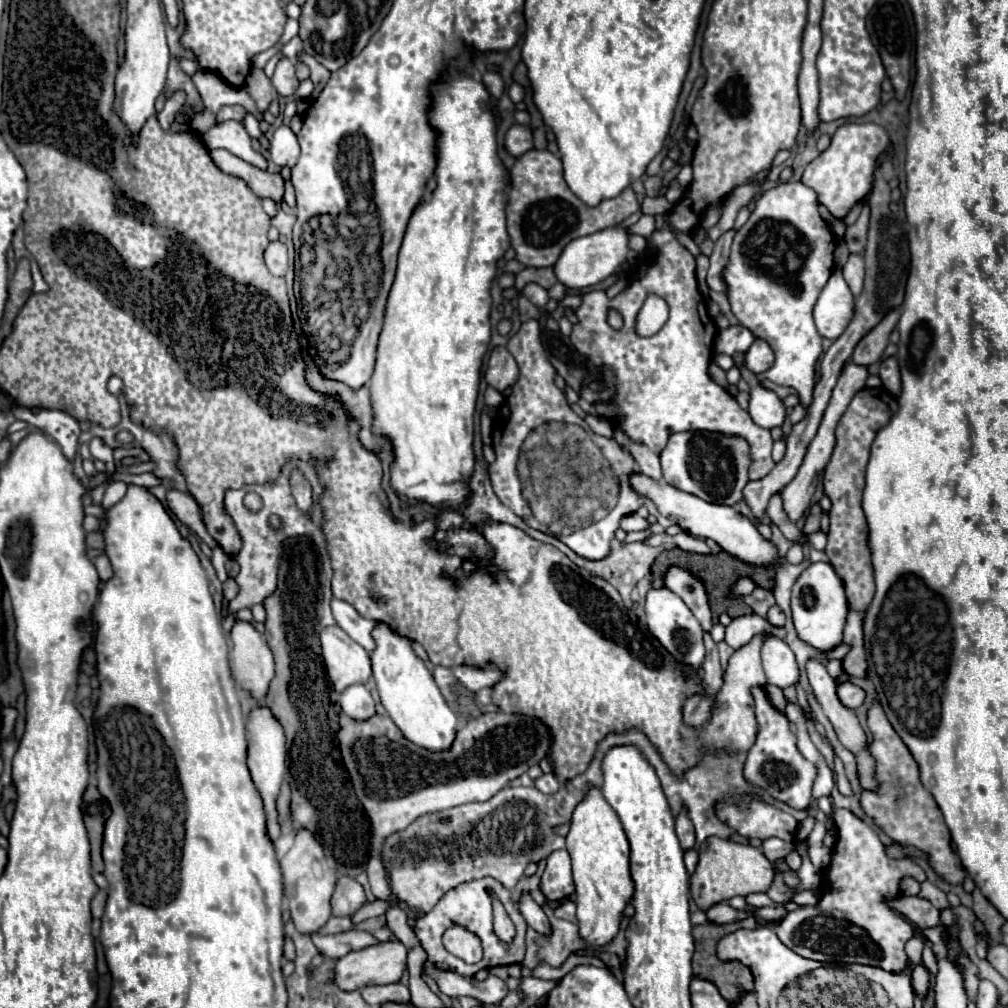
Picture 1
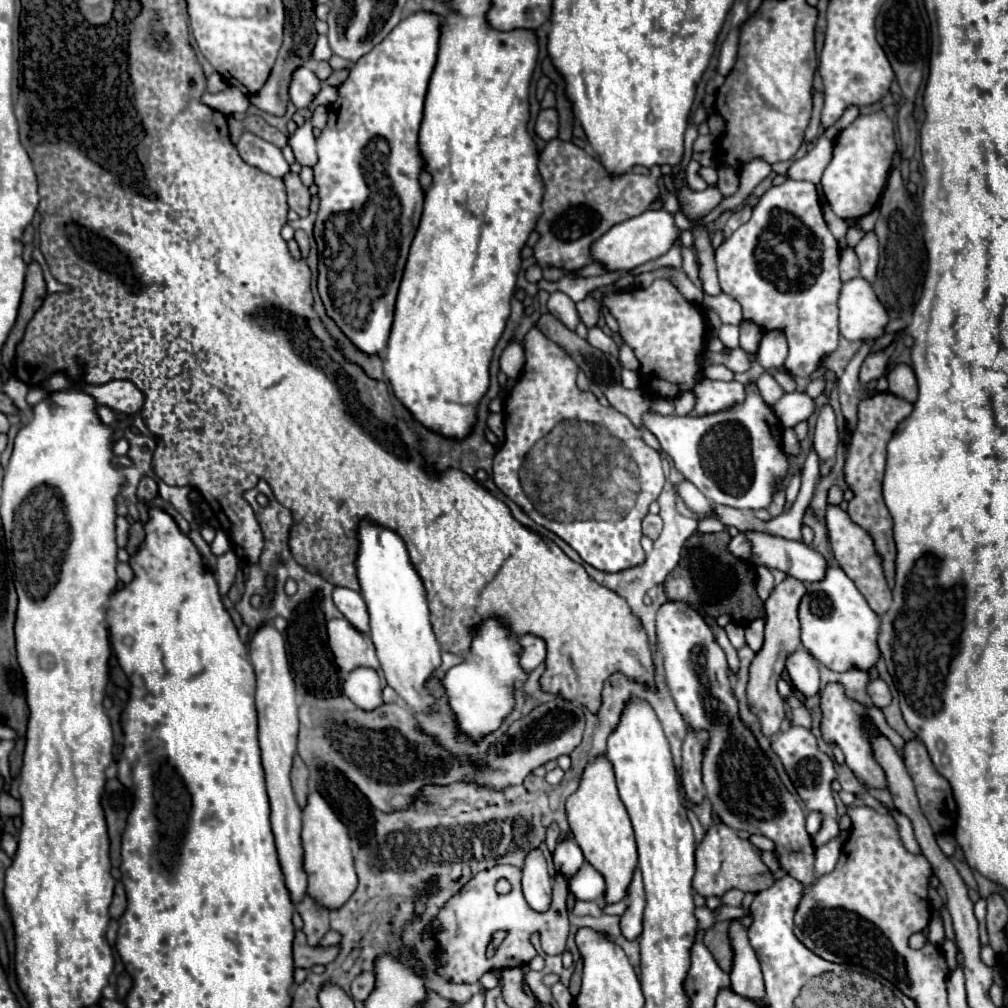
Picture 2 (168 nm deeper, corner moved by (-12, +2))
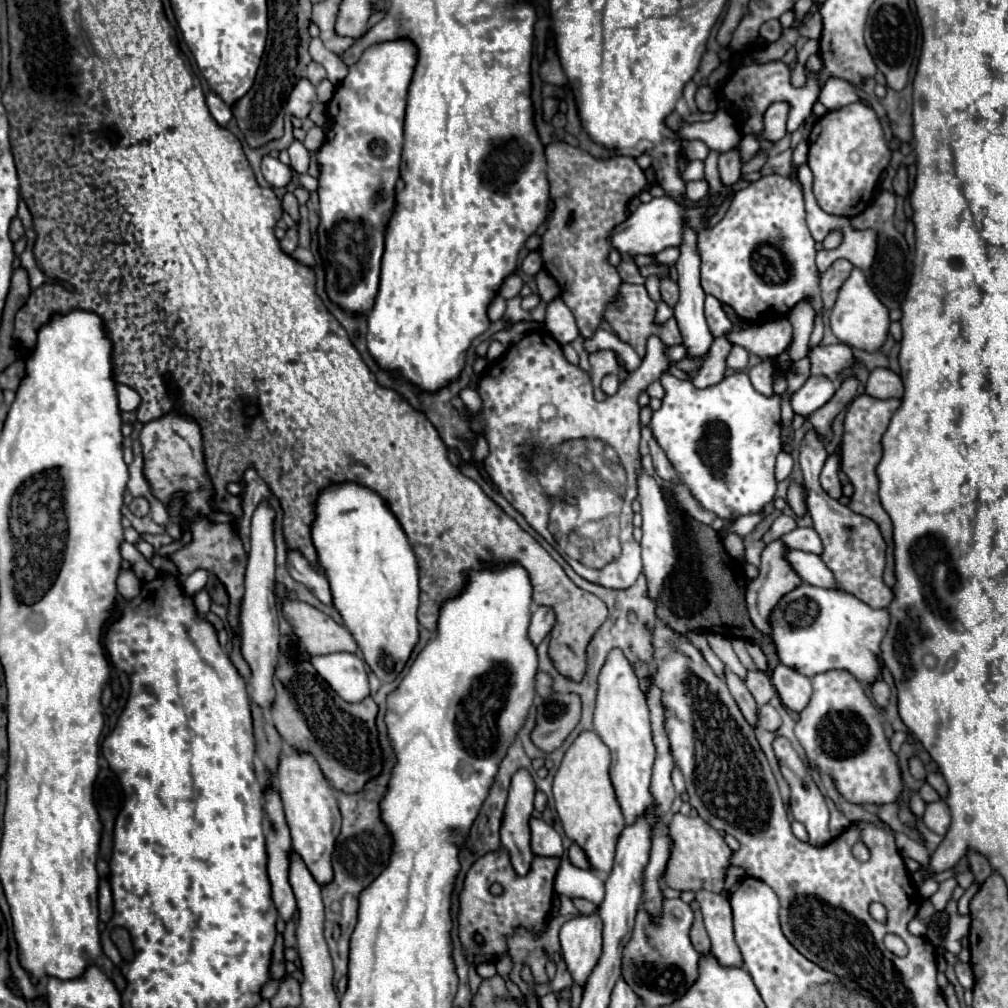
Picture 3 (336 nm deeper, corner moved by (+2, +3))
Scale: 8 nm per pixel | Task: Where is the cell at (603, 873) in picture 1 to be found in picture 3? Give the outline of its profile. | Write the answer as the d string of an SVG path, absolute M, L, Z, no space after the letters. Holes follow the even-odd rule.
M582 731L574 739L574 743L568 747L568 751L558 767L558 773L554 777L554 801L556 801L556 811L560 815L566 835L586 851L588 859L596 871L610 873L610 865L614 863L614 845L618 843L618 833L622 833L626 821L624 821L620 803L616 799L612 781L610 781L610 749L604 745L604 741L598 737L598 733Z

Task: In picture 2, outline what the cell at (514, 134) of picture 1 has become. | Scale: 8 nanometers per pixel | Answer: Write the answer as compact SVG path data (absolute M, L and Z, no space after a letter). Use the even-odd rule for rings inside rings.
M540 110L538 120L534 124L534 132L546 142L556 138L556 134L558 134L558 114L556 114L556 110Z

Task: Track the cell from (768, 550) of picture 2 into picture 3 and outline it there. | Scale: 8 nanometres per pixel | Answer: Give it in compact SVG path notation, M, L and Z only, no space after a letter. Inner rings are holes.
M790 551L786 557L790 557L790 565L794 565L794 571L802 577L804 583L824 589L838 589L832 571L826 567L820 555L806 553L806 551Z

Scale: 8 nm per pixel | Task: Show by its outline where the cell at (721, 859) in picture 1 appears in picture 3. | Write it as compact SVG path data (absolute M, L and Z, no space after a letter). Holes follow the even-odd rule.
M682 813L672 815L672 821L668 823L668 837L672 841L672 849L664 871L666 885L678 891L706 889L720 893L724 881L724 869L730 865L730 853L732 853L732 849L724 843L724 837L716 829L712 829L704 819Z

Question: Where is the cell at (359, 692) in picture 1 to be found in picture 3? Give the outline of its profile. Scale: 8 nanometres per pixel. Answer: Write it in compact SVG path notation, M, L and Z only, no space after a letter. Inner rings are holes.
M356 653L316 655L310 661L342 699L354 703L370 695L366 663Z

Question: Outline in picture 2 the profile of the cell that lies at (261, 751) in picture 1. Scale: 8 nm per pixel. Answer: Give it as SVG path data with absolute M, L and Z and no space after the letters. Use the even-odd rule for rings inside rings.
M266 624L258 630L250 642L250 660L256 672L256 710L258 710L258 740L262 750L262 768L270 798L270 820L272 832L276 838L278 860L284 870L286 886L294 902L304 898L306 894L306 874L302 870L302 850L300 850L300 830L302 830L302 810L294 800L294 792L290 786L290 770L292 760L296 754L296 736L298 736L298 704L296 704L296 690L288 670L286 650L282 634L272 626Z

